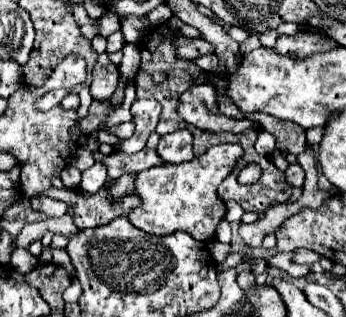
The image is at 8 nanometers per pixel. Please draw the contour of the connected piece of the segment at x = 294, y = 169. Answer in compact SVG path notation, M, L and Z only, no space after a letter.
M290 164L288 170L286 170L286 182L288 182L290 186L294 186L294 188L302 188L304 176L306 176L306 174L304 174L304 170L302 170L300 164Z

